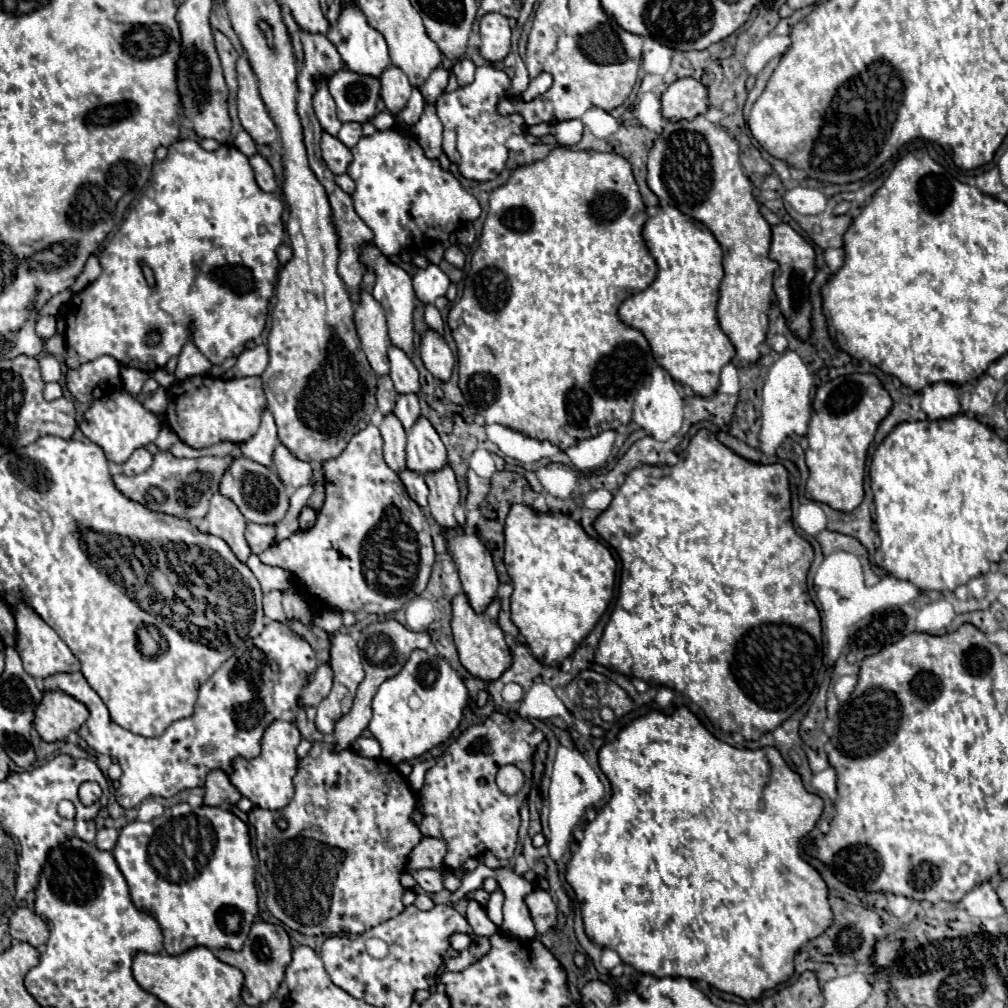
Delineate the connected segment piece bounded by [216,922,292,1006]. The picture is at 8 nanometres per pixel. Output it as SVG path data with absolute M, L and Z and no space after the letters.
M254 922L252 924L252 930L250 930L250 934L244 942L244 948L240 952L232 952L228 948L216 952L220 962L230 964L244 974L242 1000L248 1006L260 1006L274 996L274 992L280 988L280 984L284 980L286 966L290 964L290 954L292 954L292 946L290 946L290 938L288 938L286 930L282 926L268 924L268 922Z

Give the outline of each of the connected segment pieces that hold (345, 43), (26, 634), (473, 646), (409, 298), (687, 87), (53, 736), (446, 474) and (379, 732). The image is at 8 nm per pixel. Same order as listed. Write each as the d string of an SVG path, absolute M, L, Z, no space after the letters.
M344 8L344 12L338 18L338 22L330 28L328 40L336 46L336 50L342 56L346 68L356 72L356 74L380 78L382 72L392 66L390 58L388 58L388 48L386 48L384 38L374 28L368 26L366 16L362 14L360 8Z
M18 604L16 608L16 630L18 630L18 644L16 650L22 658L24 670L36 678L36 680L44 680L50 674L58 674L58 672L76 672L80 670L80 662L72 656L70 648L60 640L60 636L48 626L44 624L44 620L40 620L40 616L36 616L36 612L32 612L32 608L28 608L26 604Z
M458 594L452 600L452 634L454 634L454 642L456 642L460 662L472 676L476 676L484 682L498 680L512 666L510 648L506 646L504 632L498 626L498 610L500 610L498 600L494 600L486 608L484 614L476 614L472 610L472 606L468 604L468 598L464 594Z
M366 246L362 250L362 262L368 266L368 270L372 270L376 274L376 284L372 290L372 296L382 304L382 308L386 310L386 318L388 318L388 334L390 334L390 344L400 348L402 352L406 352L410 358L414 354L414 308L416 308L416 294L412 288L412 278L410 274L392 264L378 248L374 246Z
M692 76L676 80L664 94L662 94L662 114L668 120L692 120L696 114L704 114L708 110L708 88Z
M46 692L44 700L36 706L34 728L44 742L58 742L58 740L66 740L70 732L78 732L80 726L86 722L86 718L88 718L86 706L80 704L78 700L72 700L72 696L62 692Z
M444 466L440 472L428 474L426 484L430 488L428 504L430 504L432 518L442 528L456 528L458 522L454 518L454 508L458 506L460 494L458 494L458 484L456 484L452 468Z
M416 650L406 660L402 672L378 688L368 730L380 742L382 758L396 766L446 742L464 720L466 704L468 690L456 670L444 658Z

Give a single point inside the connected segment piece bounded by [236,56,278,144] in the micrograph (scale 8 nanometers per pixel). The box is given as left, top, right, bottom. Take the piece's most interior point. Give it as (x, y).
(252, 112)

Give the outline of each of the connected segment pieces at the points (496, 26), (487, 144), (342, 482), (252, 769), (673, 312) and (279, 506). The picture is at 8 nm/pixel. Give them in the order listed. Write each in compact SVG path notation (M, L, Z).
M494 12L480 20L480 54L488 62L500 62L508 56L512 44L512 28L506 16Z
M484 64L476 68L476 80L472 84L460 86L454 92L444 92L436 102L436 114L444 126L444 152L468 180L494 180L508 160L506 140L524 130L524 118L518 112L508 116L498 112L498 104L508 96L510 88L512 78L504 70Z
M368 424L348 442L346 450L336 460L324 462L322 468L326 476L326 500L318 512L316 524L272 544L260 554L260 560L290 572L296 580L296 588L304 592L306 598L314 596L320 606L352 614L366 612L386 616L398 612L408 598L412 600L424 592L434 564L434 548L426 516L418 504L410 500L400 478L382 458L382 434L378 426Z
M276 720L268 726L262 738L262 754L254 760L238 760L236 770L230 776L230 782L240 790L242 796L246 796L254 806L266 808L266 810L282 810L288 806L288 802L294 796L294 774L298 770L298 758L296 758L296 746L300 744L300 732L292 722Z
M660 208L656 216L648 218L644 226L644 240L658 264L656 280L642 292L626 298L618 310L624 324L638 328L650 342L654 360L670 372L676 382L688 384L698 396L712 396L720 386L720 370L734 358L734 346L730 338L722 332L716 306L720 298L720 282L724 278L722 270L722 248L714 234L698 220L682 214L678 208Z
M242 456L236 458L224 474L220 482L220 494L230 498L248 522L256 524L272 524L274 520L280 520L288 510L288 494L284 484L278 480L276 472L268 472L268 468L264 468L262 464L256 464Z

